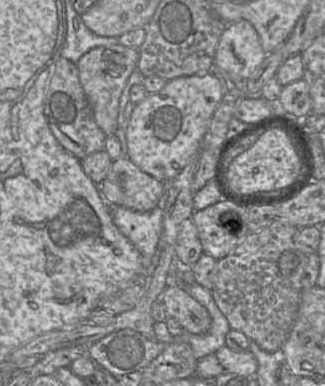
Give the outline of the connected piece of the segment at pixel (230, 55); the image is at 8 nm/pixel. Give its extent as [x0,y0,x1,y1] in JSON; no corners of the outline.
[214,19,266,80]

